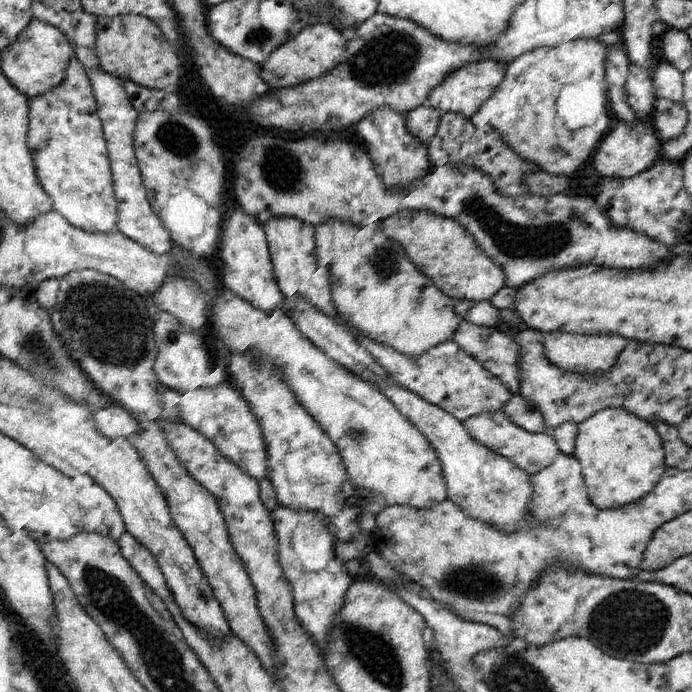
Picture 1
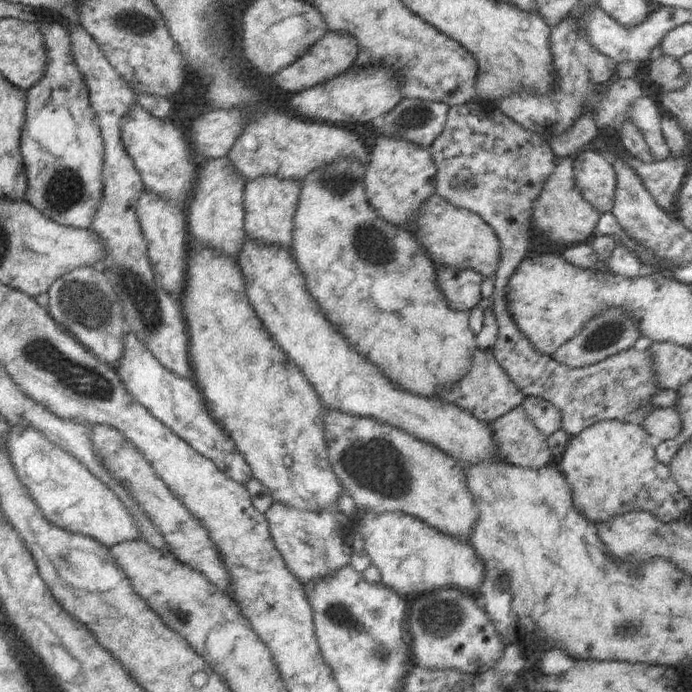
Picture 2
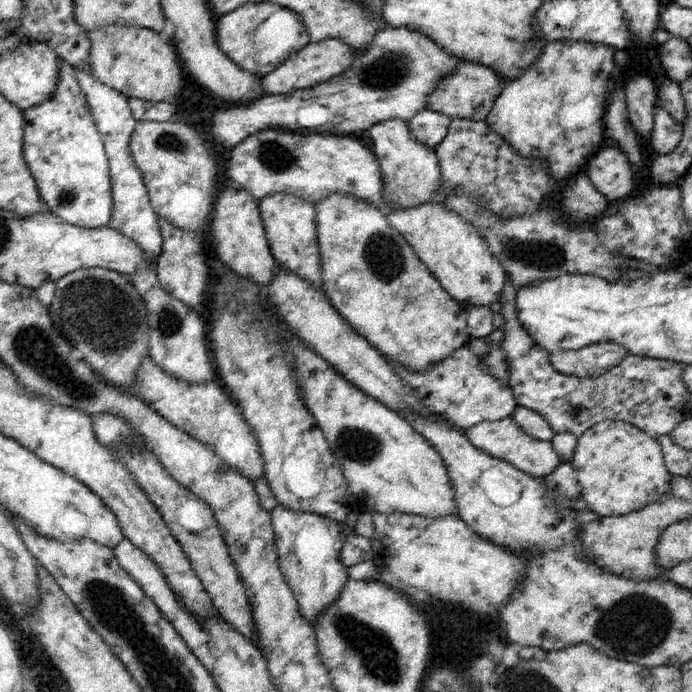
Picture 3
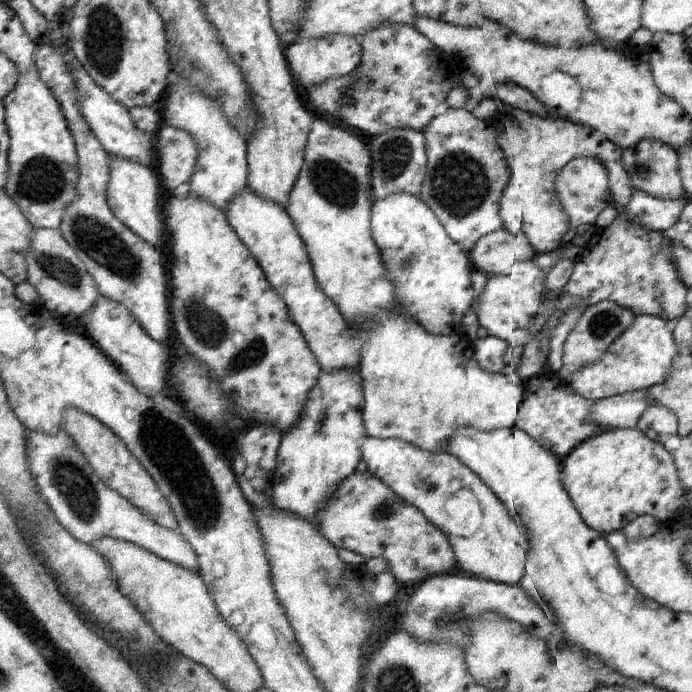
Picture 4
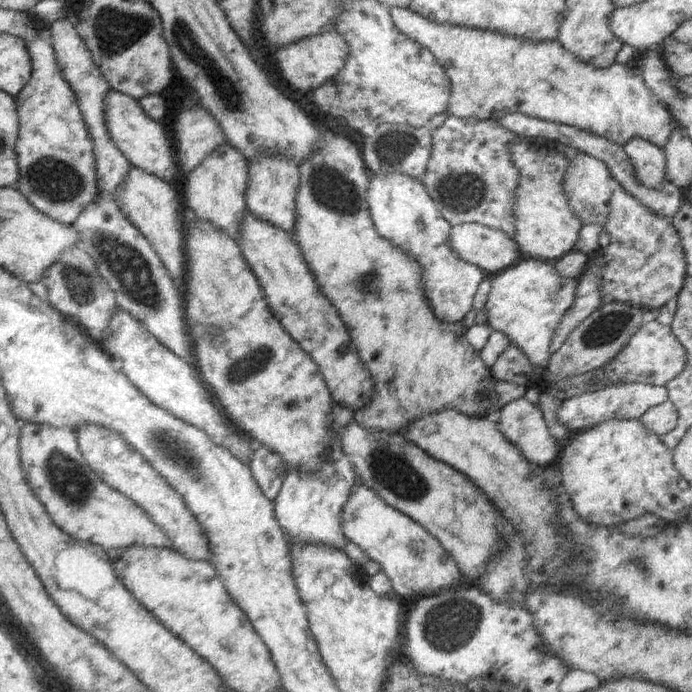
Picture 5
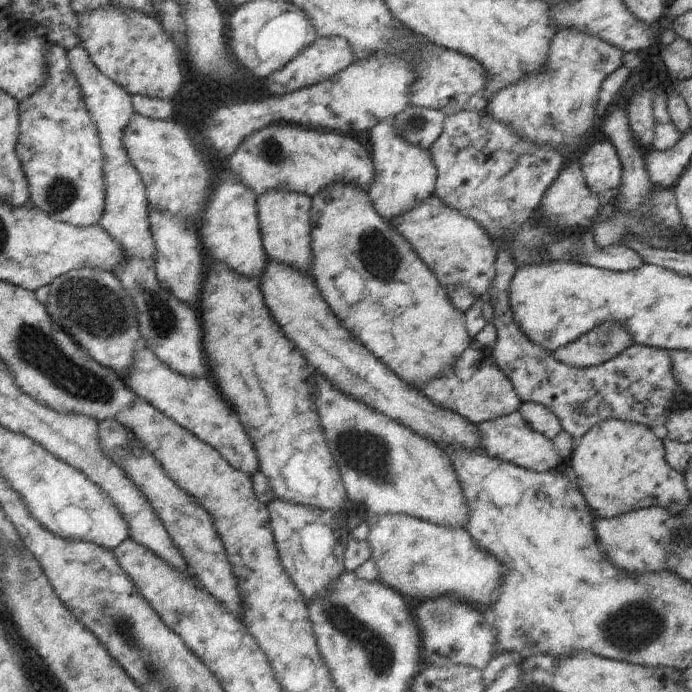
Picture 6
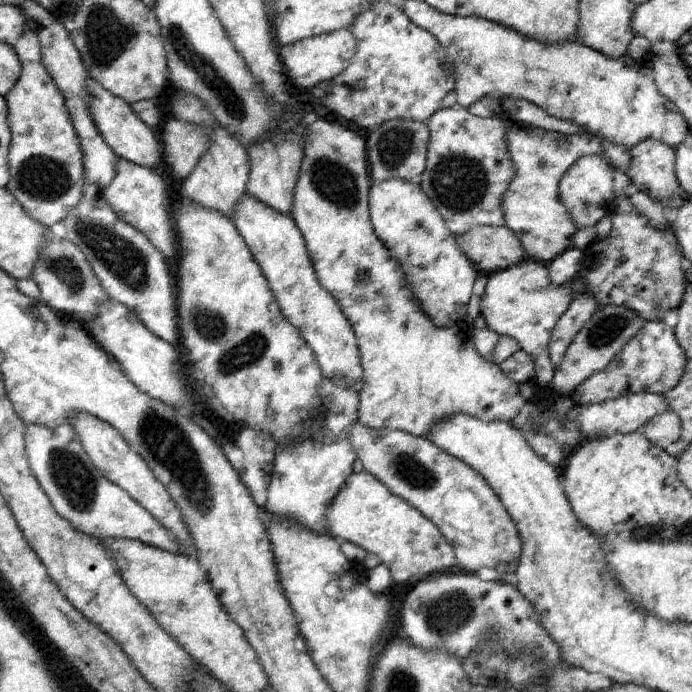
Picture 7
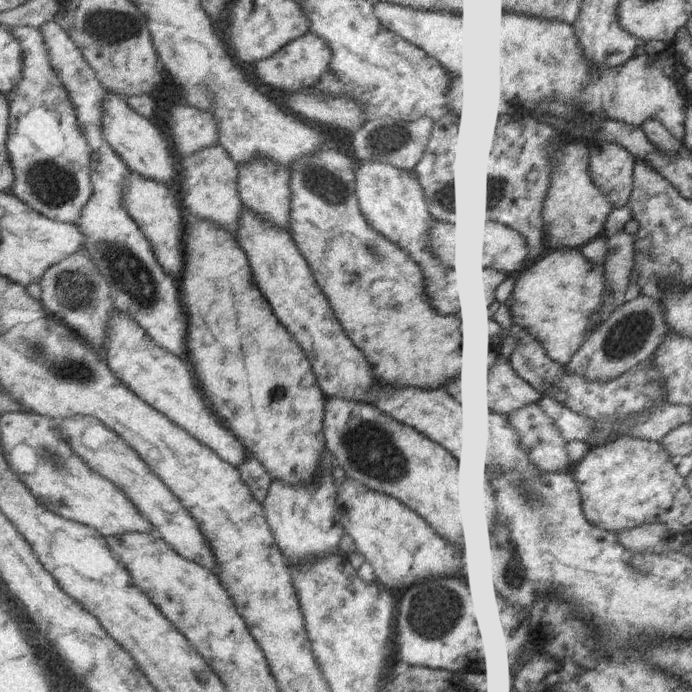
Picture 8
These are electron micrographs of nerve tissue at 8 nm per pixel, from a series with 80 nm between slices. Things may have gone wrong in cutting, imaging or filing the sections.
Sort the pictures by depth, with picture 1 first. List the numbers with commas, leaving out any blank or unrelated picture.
1, 3, 6, 2, 8, 5, 7, 4

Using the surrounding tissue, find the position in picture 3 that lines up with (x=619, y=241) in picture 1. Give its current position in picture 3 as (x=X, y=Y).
(x=615, y=262)

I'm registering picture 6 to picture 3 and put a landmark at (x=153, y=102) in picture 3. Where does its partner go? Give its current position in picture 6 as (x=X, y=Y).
(x=157, y=98)

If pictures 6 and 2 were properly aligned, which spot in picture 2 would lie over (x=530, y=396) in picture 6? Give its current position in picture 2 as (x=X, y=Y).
(x=528, y=393)

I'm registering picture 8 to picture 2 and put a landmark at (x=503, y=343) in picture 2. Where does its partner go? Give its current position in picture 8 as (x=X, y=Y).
(x=518, y=342)

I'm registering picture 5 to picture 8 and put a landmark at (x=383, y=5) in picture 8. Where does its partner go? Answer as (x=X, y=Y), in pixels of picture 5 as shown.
(x=396, y=8)

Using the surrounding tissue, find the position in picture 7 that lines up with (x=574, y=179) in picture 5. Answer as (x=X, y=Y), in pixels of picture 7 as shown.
(x=578, y=174)

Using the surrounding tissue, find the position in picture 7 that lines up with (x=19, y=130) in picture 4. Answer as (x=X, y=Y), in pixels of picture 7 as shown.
(x=18, y=124)

